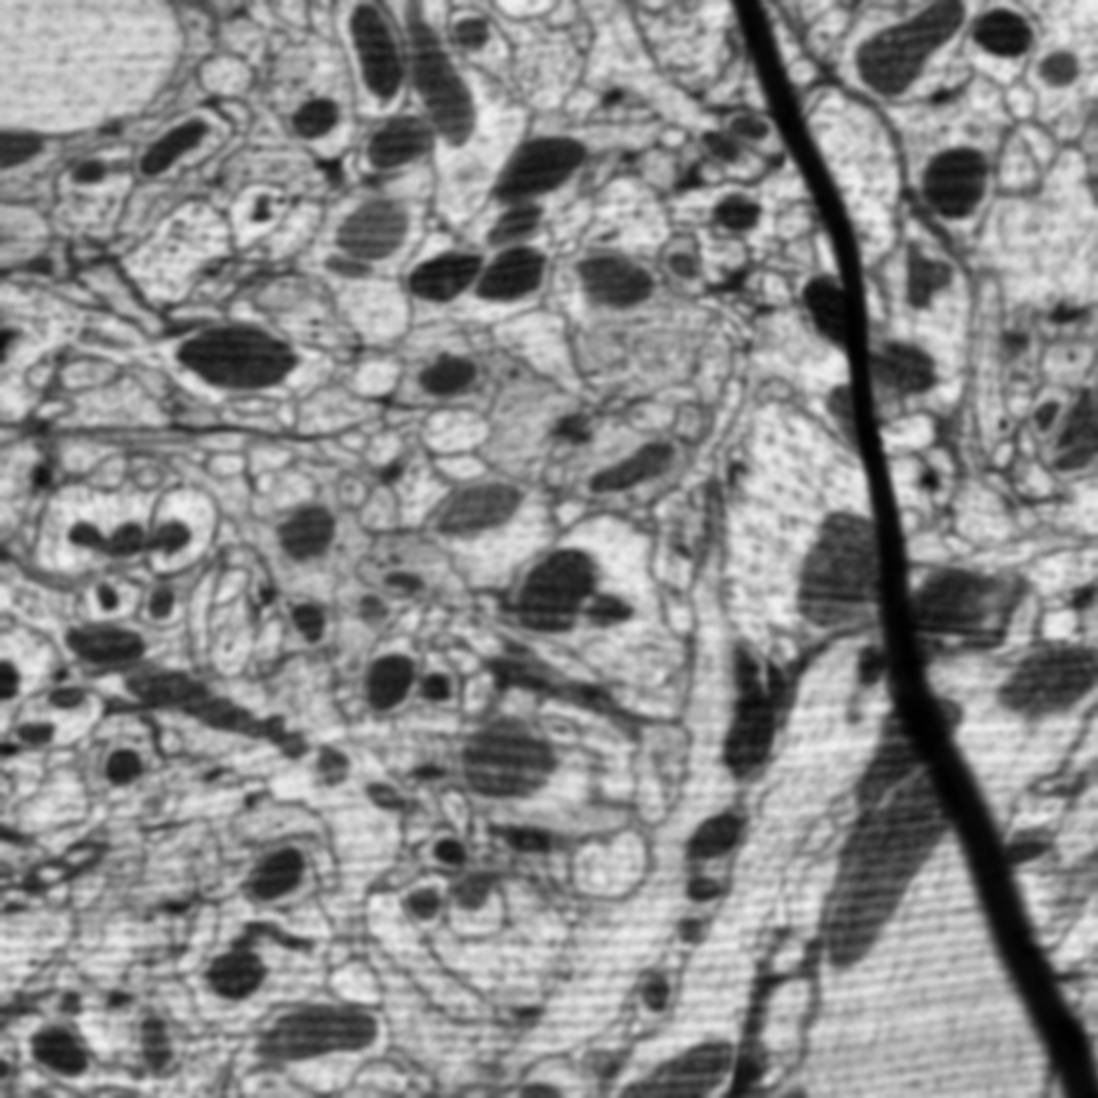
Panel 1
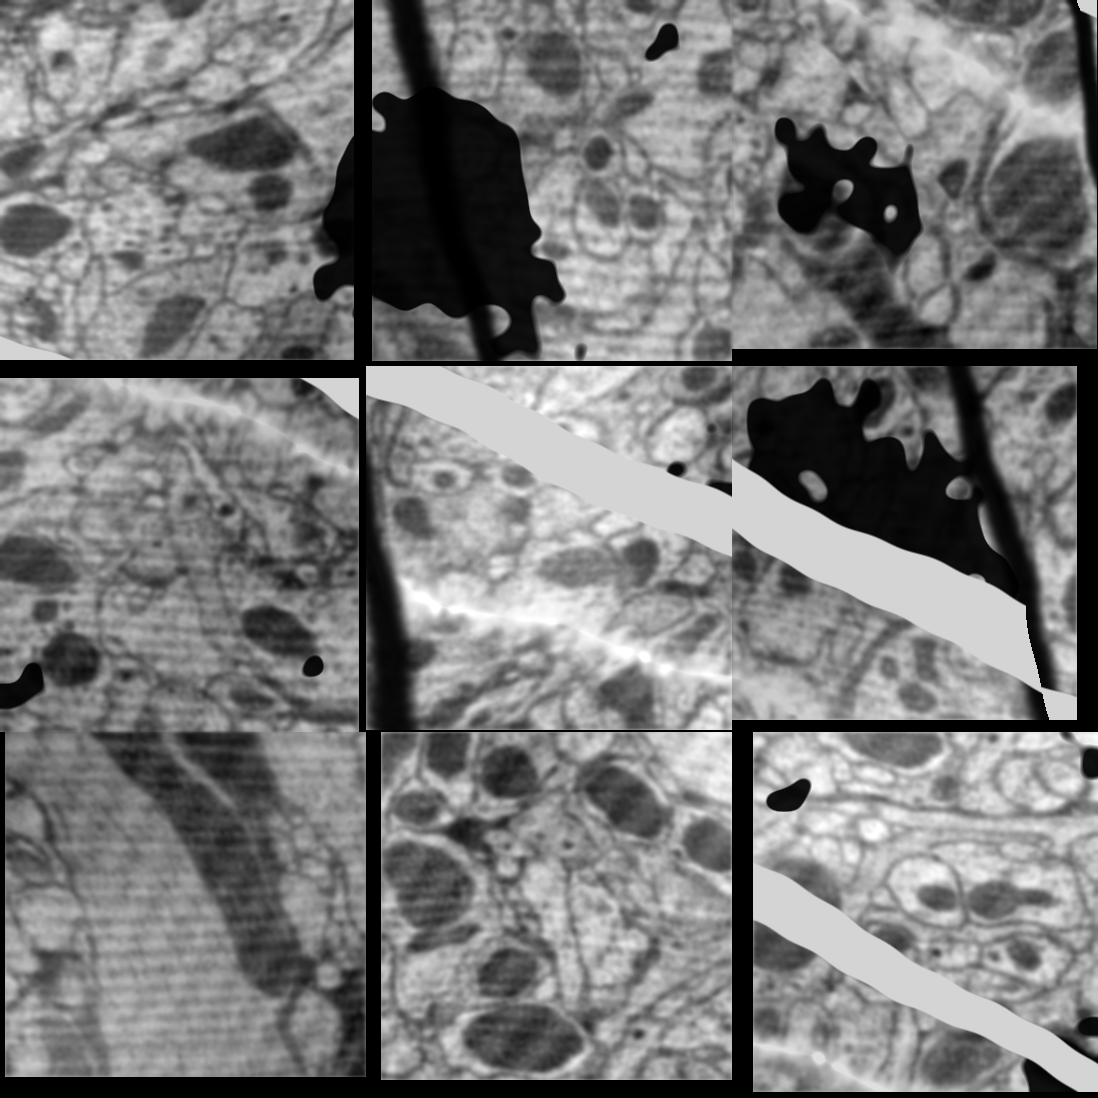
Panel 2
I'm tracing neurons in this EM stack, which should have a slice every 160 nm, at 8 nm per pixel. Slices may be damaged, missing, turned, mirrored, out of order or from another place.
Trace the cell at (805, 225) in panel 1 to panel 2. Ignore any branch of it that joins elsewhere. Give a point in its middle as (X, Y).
(1058, 657)

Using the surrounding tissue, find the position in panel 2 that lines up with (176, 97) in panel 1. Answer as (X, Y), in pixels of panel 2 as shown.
(644, 752)

